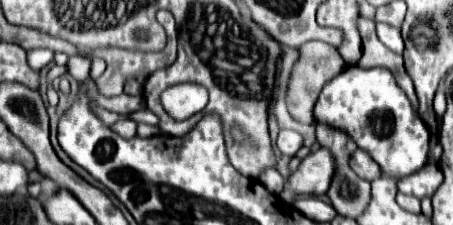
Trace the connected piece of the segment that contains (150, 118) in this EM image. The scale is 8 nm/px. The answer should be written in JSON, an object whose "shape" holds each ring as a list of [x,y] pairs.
{"shape":[[[140,110],[140,112],[134,112],[134,114],[130,114],[130,118],[132,120],[136,120],[136,122],[144,122],[144,124],[154,124],[154,126],[158,126],[160,124],[160,118],[152,112],[152,110]]]}

